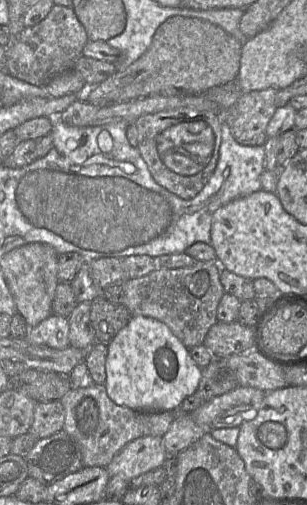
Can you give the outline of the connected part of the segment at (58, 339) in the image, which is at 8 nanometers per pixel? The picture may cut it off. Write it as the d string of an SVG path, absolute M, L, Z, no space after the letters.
M50 315L38 325L31 327L25 339L34 345L45 345L55 349L65 349L69 345L69 319Z

